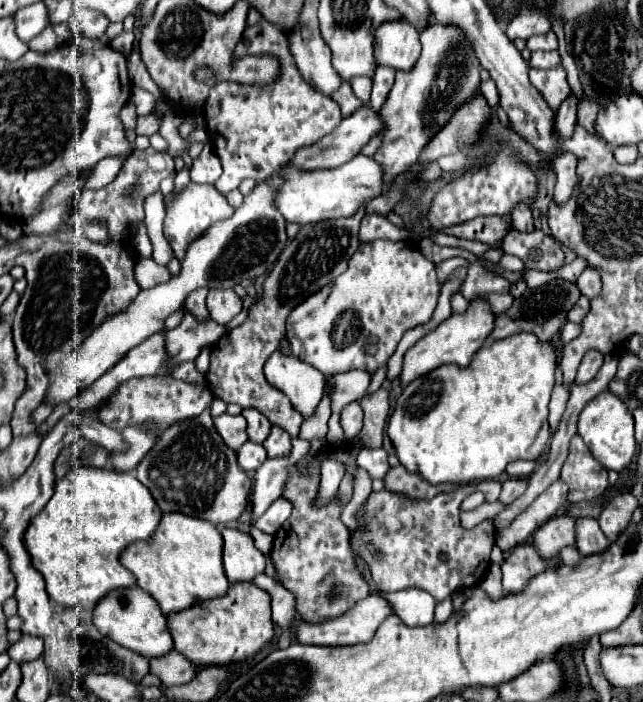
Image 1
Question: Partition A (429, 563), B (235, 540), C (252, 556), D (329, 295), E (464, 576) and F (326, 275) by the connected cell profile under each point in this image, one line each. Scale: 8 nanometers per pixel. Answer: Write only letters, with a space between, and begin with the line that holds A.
A E
B C
D
F

